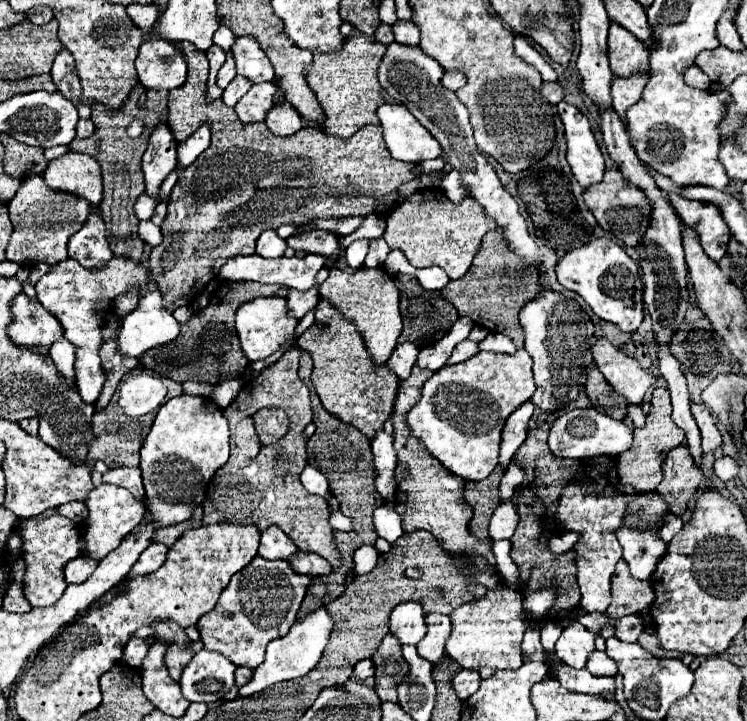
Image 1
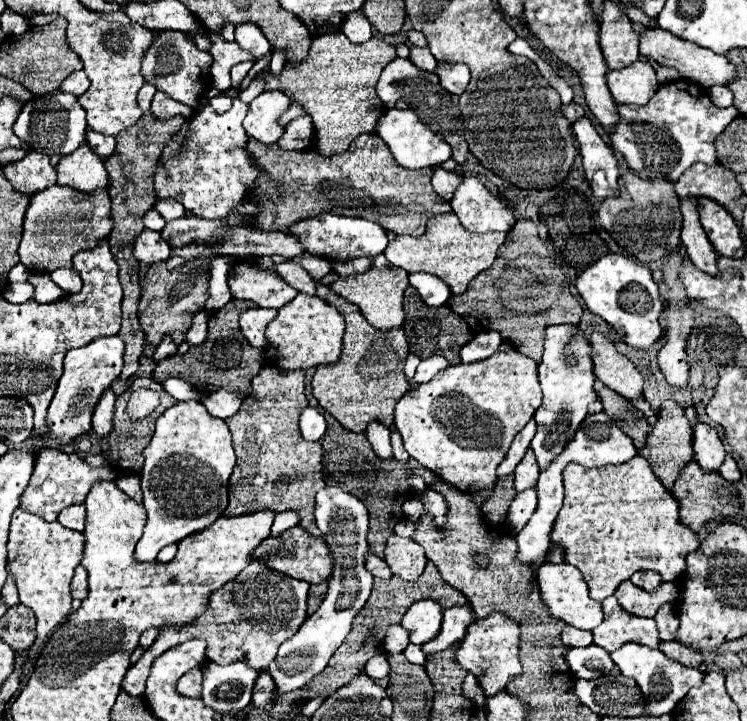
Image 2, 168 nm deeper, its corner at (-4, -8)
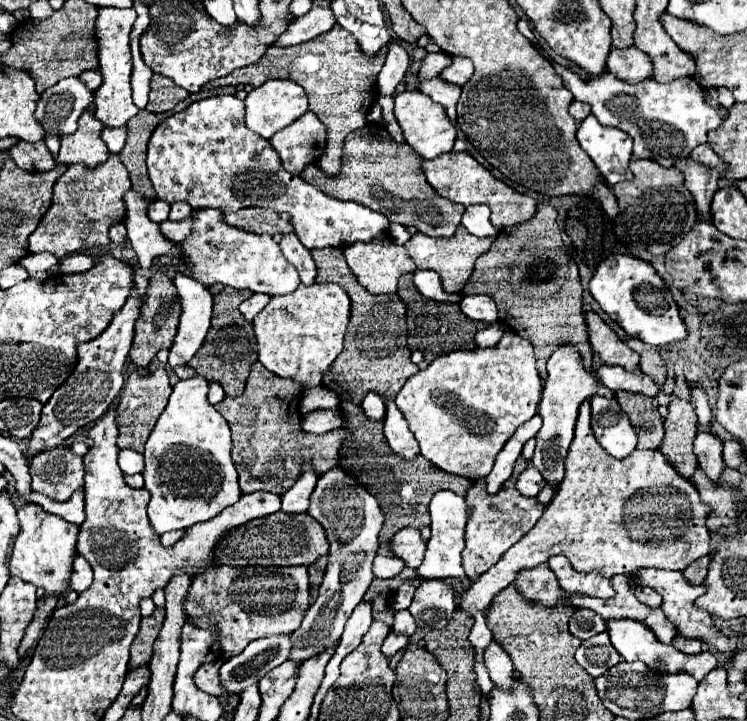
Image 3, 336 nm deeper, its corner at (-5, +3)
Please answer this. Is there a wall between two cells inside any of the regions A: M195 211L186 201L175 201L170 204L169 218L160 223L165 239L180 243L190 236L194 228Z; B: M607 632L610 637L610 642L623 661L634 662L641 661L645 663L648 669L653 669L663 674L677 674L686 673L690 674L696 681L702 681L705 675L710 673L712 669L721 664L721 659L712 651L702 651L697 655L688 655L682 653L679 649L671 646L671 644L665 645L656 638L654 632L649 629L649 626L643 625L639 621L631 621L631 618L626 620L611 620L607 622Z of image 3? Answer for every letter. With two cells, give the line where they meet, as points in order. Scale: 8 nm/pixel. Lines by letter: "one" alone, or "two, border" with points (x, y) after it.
A: two, border (194, 211), (181, 219), (169, 219)
B: one

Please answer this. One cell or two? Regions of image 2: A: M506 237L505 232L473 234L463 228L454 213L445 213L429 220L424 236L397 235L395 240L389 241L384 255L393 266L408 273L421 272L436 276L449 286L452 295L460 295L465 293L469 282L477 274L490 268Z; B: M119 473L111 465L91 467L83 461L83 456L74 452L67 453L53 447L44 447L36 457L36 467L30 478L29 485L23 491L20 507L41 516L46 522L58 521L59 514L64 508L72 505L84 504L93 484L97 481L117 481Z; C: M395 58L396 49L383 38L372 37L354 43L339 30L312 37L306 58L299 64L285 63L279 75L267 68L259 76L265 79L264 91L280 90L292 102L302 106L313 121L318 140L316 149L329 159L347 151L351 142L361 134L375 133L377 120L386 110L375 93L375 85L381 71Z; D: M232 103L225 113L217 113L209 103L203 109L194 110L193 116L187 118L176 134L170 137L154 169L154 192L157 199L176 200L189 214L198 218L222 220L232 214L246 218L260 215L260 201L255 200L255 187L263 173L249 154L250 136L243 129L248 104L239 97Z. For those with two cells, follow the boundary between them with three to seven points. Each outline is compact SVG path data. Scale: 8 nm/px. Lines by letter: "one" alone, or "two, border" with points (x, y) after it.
A: one
B: one
C: one
D: one

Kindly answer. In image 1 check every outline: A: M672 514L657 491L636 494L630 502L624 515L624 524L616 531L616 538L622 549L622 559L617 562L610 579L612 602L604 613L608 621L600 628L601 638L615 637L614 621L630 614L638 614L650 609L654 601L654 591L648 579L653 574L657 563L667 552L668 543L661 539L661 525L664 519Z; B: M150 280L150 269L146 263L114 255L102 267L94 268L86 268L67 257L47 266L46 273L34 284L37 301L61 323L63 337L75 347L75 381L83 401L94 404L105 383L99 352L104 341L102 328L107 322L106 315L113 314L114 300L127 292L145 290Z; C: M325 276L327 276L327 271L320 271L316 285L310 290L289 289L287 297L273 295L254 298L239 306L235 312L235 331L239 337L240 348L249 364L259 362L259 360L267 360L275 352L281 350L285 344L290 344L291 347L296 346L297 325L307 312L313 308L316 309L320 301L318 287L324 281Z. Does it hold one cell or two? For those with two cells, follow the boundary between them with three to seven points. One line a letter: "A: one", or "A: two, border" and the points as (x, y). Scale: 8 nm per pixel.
A: two, border (621, 559), (627, 564), (628, 570), (632, 575), (647, 579)
B: one
C: two, border (287, 297), (288, 312), (299, 319)

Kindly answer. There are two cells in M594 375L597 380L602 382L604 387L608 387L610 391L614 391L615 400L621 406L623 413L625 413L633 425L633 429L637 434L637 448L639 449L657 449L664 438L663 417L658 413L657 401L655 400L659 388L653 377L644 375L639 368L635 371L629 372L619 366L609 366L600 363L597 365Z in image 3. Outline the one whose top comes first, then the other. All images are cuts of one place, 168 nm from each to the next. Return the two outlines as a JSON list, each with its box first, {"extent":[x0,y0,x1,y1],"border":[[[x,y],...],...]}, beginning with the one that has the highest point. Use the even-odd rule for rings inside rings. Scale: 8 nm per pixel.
[{"extent":[594,363,659,398],"border":[[[600,363],[594,375],[610,391],[626,391],[656,398],[659,388],[653,377],[644,375],[639,368],[629,372],[619,366]]]},{"extent":[615,391,664,450],"border":[[[617,391],[615,395],[616,402],[637,434],[637,448],[658,450],[664,438],[664,429],[655,398],[626,391]]]}]

